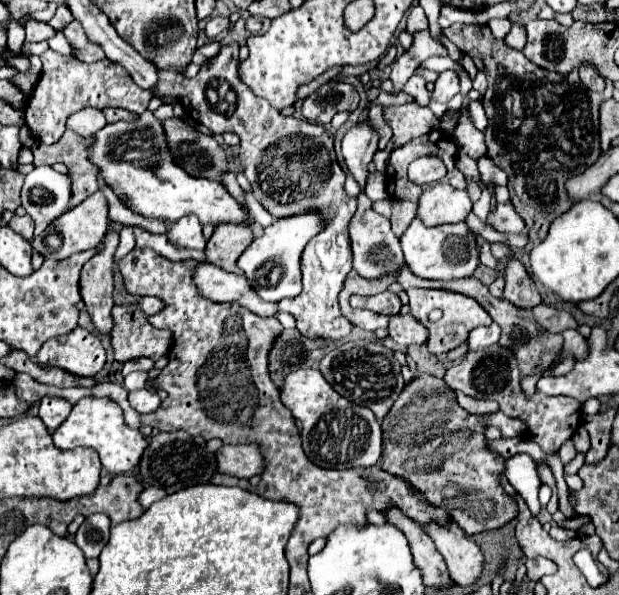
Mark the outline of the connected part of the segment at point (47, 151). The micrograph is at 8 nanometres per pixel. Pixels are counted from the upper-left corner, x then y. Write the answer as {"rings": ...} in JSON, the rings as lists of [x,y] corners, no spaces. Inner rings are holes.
{"rings":[[[66,130],[64,136],[52,146],[44,146],[44,144],[32,146],[34,166],[54,164],[54,162],[66,164],[68,176],[72,180],[72,200],[68,208],[78,206],[82,200],[86,200],[88,196],[99,190],[98,169],[92,168],[92,164],[86,162],[88,160],[86,154],[92,142],[94,142],[93,138],[85,139]]]}

